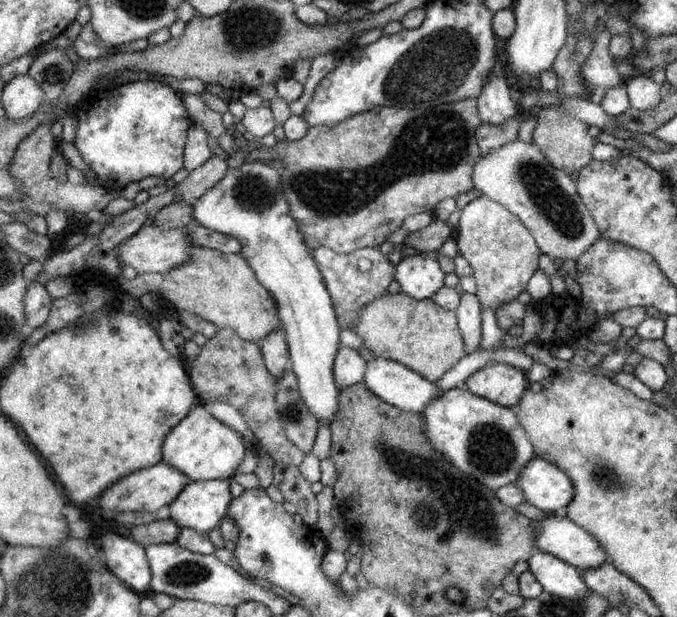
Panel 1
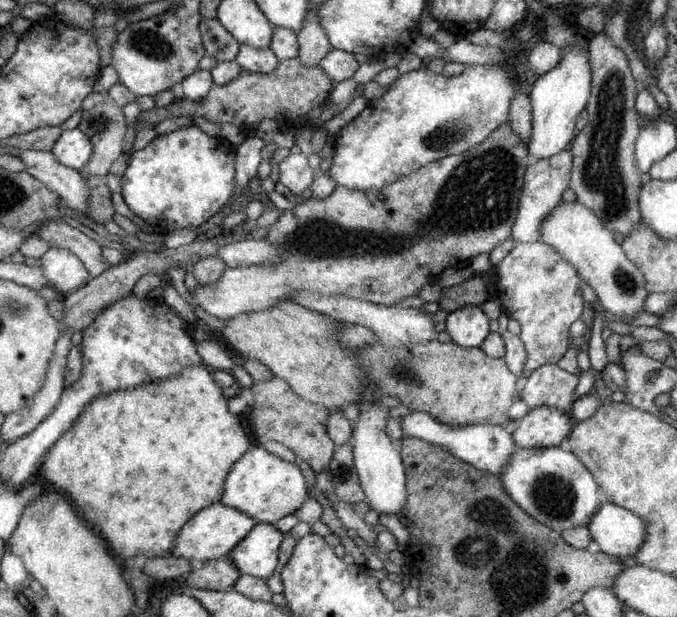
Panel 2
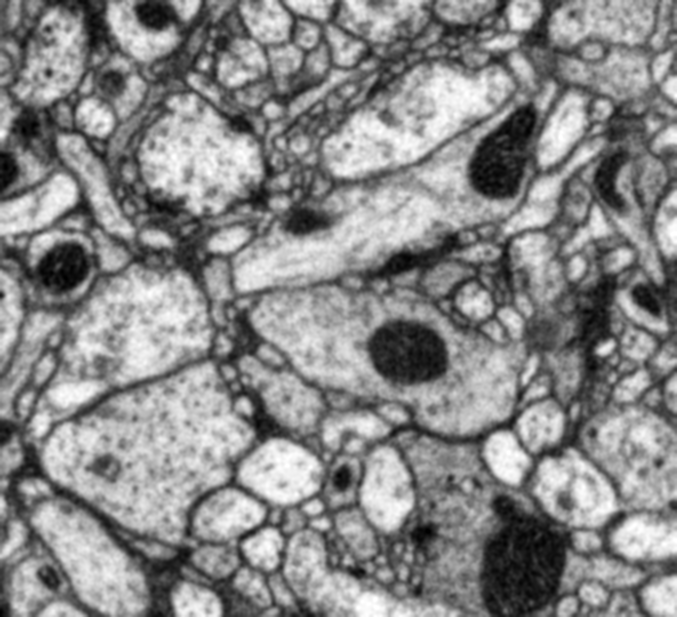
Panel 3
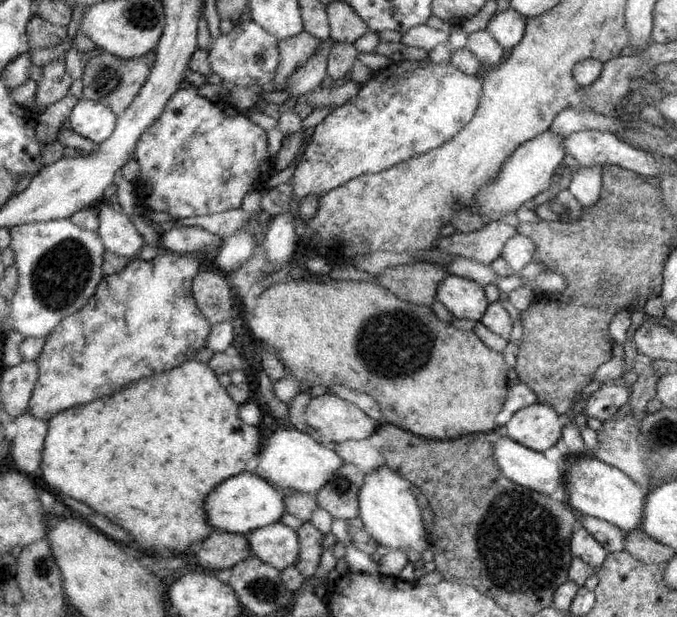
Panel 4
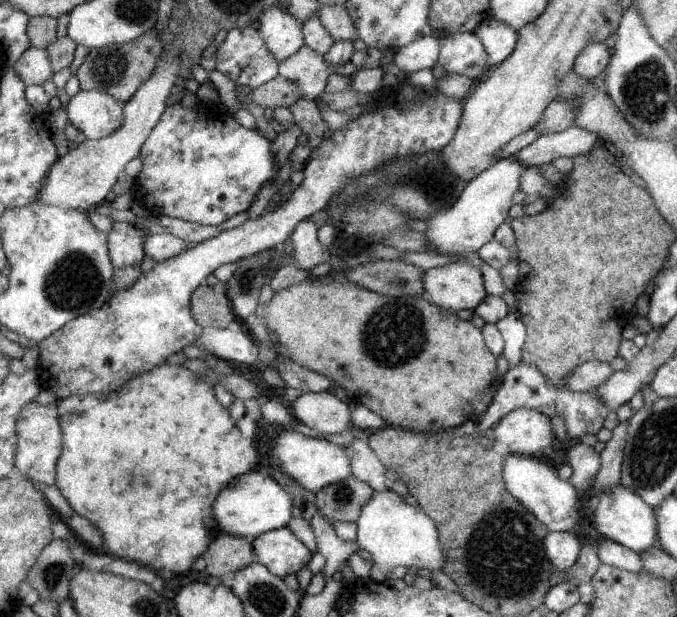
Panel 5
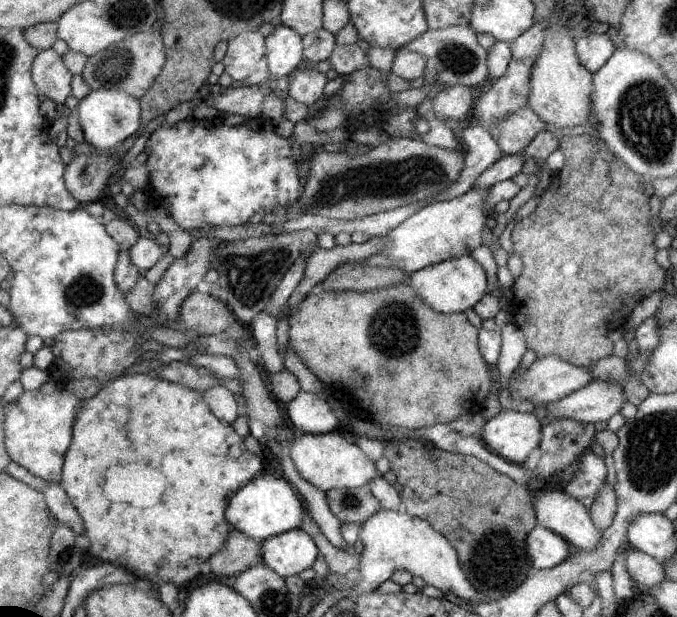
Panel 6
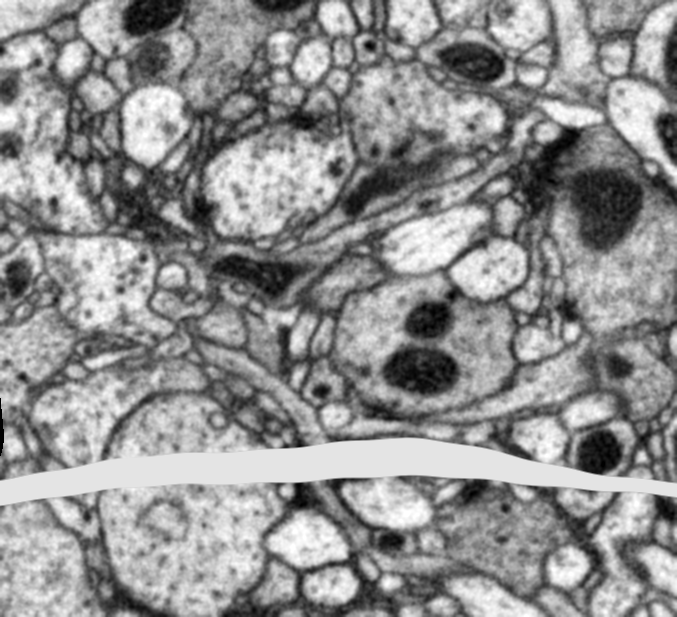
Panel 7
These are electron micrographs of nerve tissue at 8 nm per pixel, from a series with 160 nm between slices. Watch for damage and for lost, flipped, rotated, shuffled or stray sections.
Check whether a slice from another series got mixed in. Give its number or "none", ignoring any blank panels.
none

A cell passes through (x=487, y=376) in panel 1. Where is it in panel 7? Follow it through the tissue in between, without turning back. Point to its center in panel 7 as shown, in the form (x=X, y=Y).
(x=541, y=437)

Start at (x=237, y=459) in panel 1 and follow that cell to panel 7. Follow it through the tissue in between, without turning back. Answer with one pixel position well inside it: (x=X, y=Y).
(x=385, y=500)

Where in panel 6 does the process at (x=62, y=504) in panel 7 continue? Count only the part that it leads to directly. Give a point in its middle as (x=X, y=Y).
(x=64, y=512)

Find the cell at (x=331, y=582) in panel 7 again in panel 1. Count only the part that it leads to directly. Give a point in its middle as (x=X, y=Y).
(x=203, y=505)

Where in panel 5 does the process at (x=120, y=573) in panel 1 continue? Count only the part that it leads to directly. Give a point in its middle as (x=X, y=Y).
(x=209, y=612)

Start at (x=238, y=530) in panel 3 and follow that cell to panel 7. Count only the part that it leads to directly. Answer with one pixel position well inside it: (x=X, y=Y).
(x=308, y=539)

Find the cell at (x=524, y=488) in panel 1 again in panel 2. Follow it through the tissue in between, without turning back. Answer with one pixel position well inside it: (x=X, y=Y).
(x=613, y=530)

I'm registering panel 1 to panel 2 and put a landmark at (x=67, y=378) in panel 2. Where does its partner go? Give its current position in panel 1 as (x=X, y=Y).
(x=20, y=331)

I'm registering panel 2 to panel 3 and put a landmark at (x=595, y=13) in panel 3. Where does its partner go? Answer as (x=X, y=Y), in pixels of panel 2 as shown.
(x=565, y=21)

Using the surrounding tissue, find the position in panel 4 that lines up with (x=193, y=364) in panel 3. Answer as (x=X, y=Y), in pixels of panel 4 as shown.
(x=191, y=361)

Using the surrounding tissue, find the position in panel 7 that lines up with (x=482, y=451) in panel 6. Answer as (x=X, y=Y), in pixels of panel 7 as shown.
(x=521, y=447)

